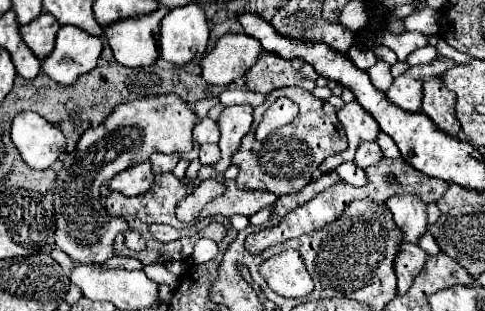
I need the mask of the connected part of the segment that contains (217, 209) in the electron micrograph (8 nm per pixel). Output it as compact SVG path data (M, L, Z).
M204 167L200 177L216 179L218 183L224 185L226 191L220 197L216 197L214 201L208 202L200 212L198 219L215 215L232 217L236 213L250 217L256 211L260 211L262 207L274 205L276 199L278 199L274 193L266 193L266 191L240 191L240 189L236 189L236 185L232 181L224 181L222 175L218 175L214 171L214 167Z

